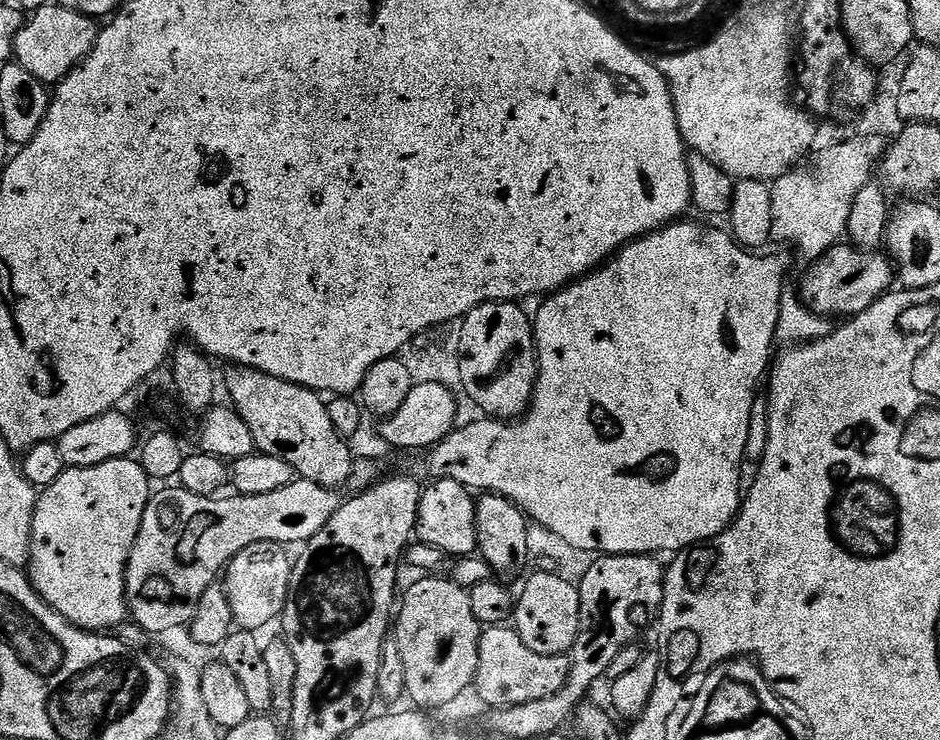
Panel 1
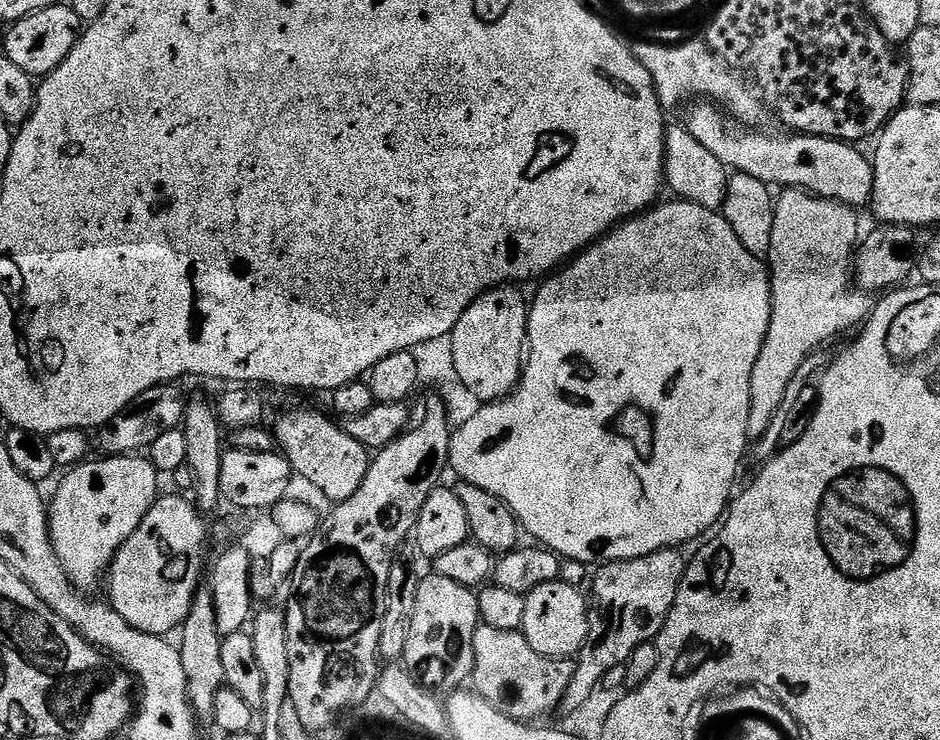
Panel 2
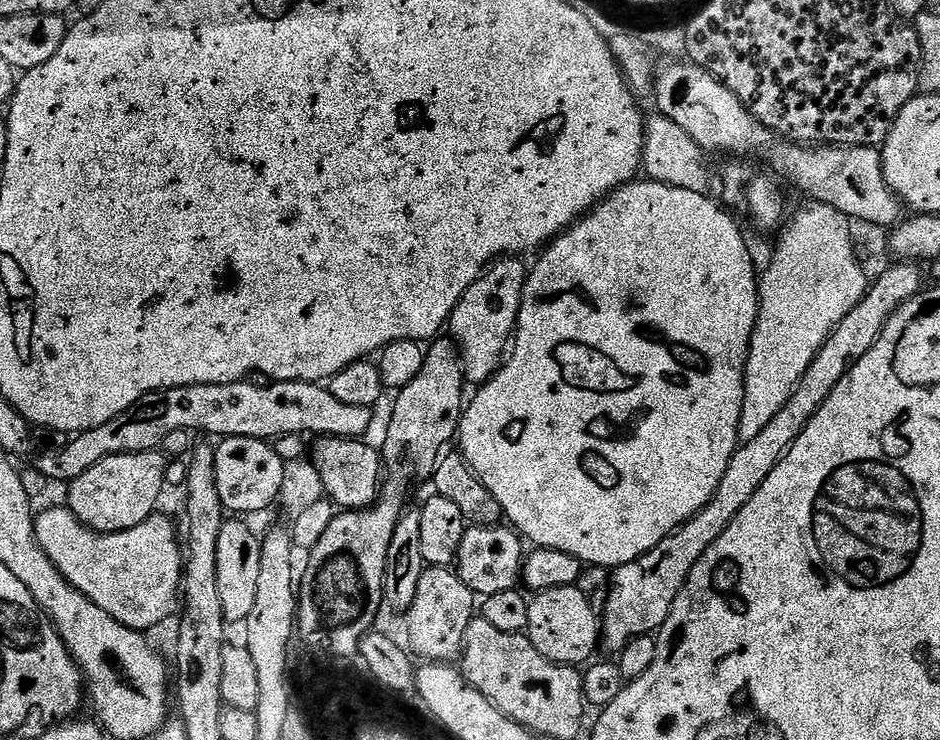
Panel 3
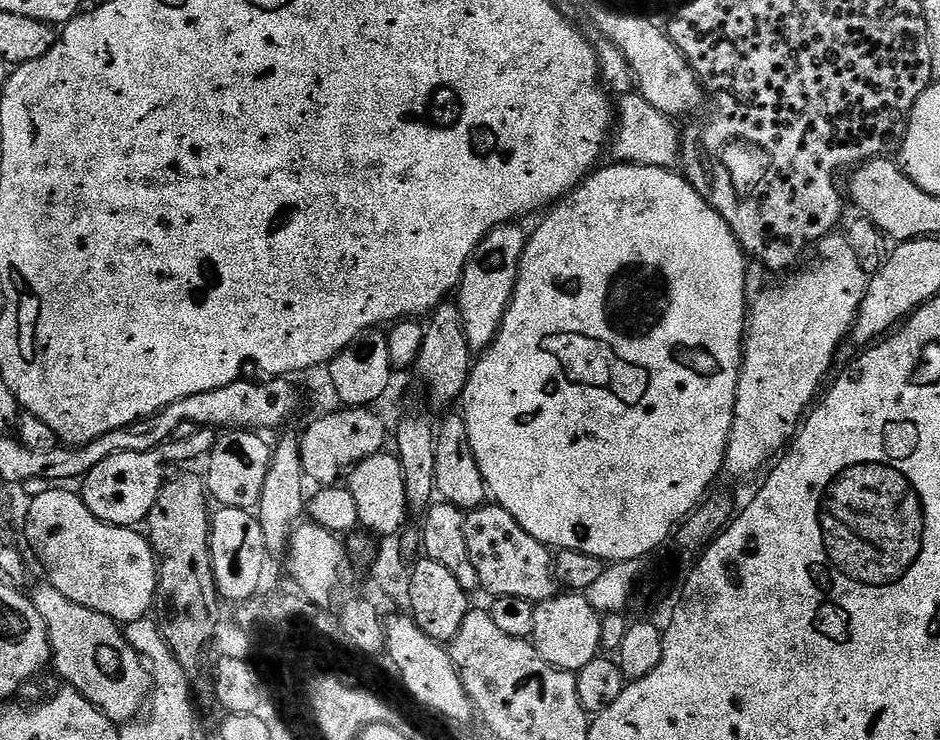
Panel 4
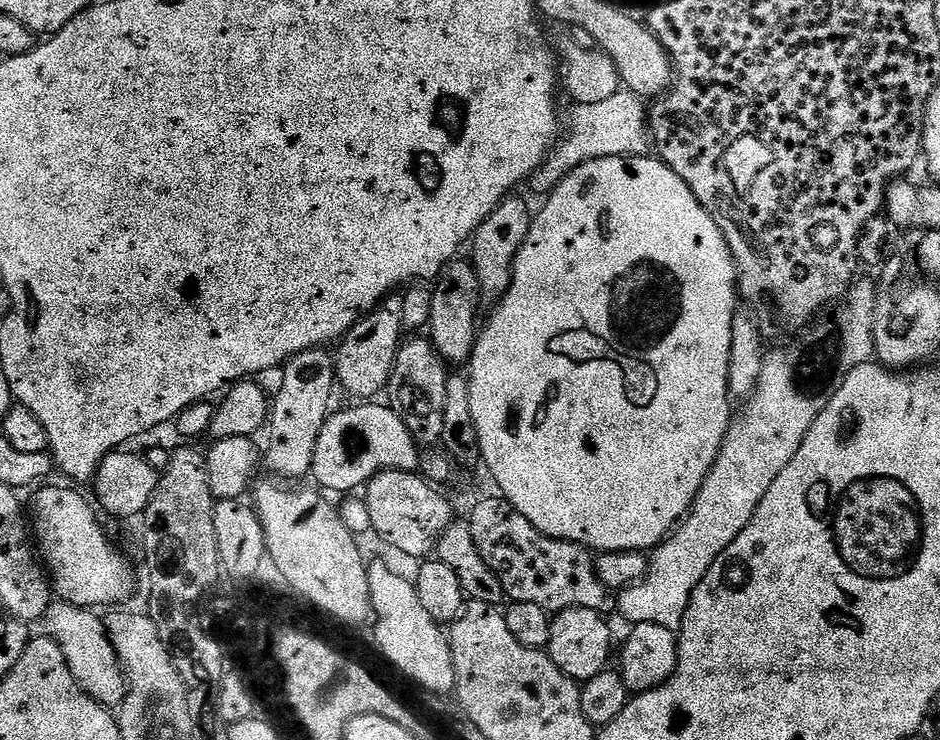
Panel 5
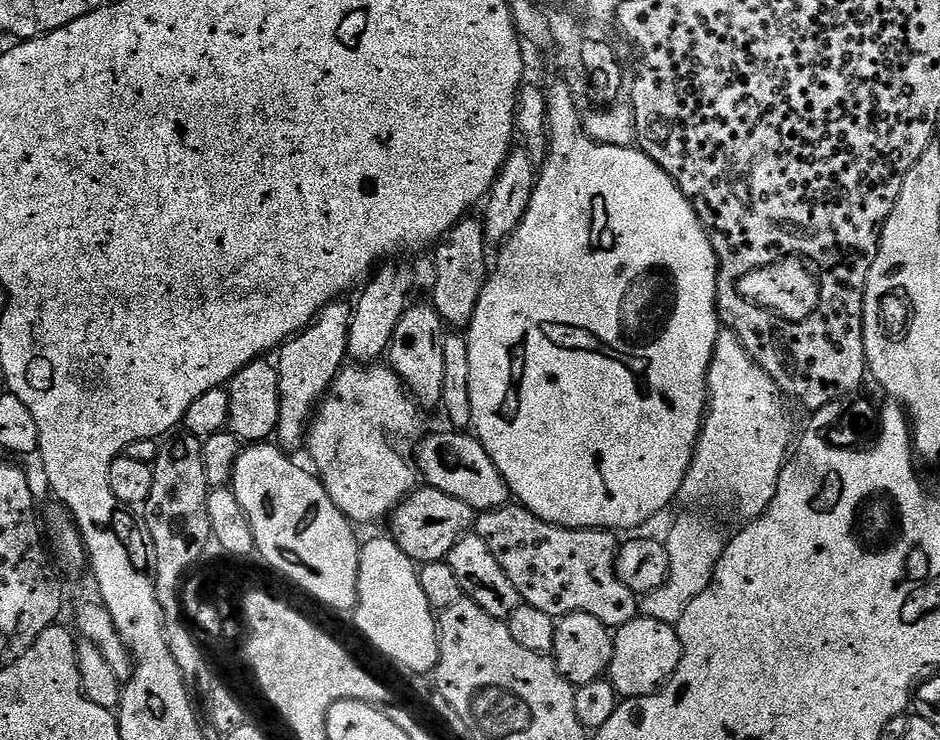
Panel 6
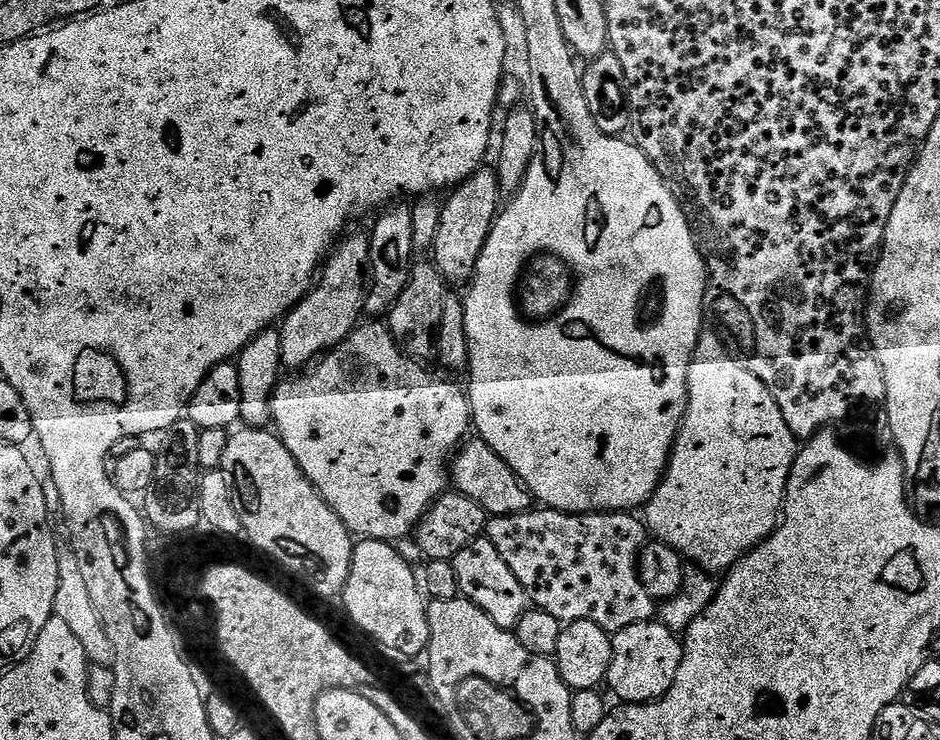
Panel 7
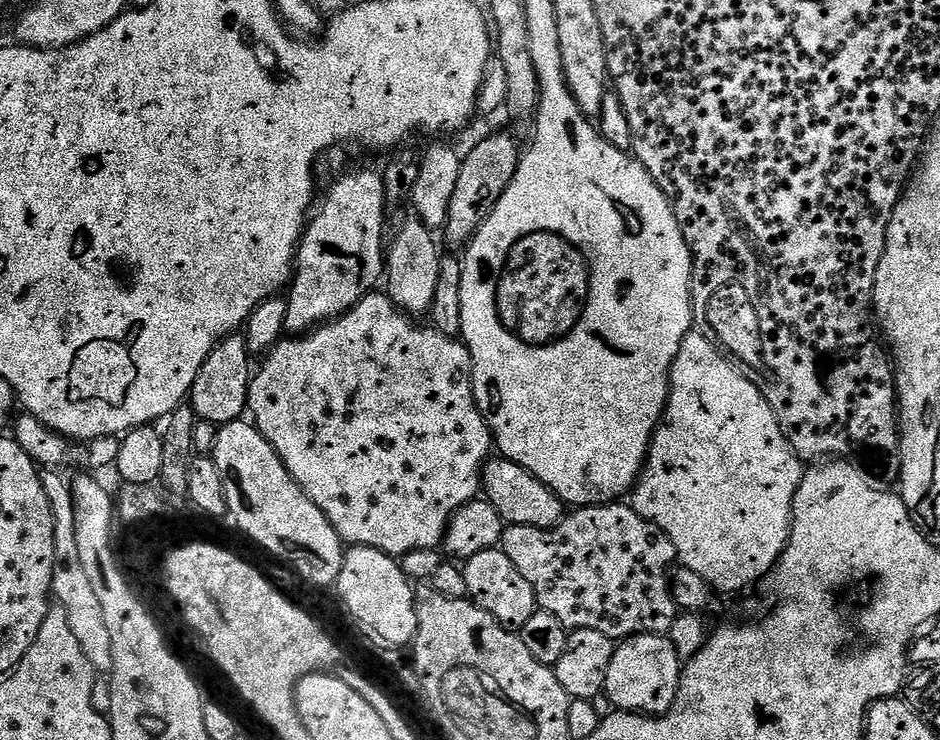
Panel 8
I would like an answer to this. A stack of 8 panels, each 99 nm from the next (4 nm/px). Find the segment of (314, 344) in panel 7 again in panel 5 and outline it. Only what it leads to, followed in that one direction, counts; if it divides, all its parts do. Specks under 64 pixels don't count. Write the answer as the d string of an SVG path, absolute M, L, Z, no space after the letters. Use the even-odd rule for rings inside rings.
M323 347L311 348L305 352L299 352L297 356L291 356L288 360L288 363L283 365L282 373L284 372L284 377L280 380L280 389L277 390L276 396L271 397L270 400L270 415L267 418L266 423L266 433L268 432L268 452L266 448L266 468L268 464L269 473L275 474L277 477L283 478L288 482L300 482L303 476L307 477L312 471L312 463L314 462L314 446L318 446L318 434L322 434L322 426L330 415L330 407L328 408L328 403L332 400L332 387L335 389L337 387L337 378L336 378L336 362L331 351L325 350Z

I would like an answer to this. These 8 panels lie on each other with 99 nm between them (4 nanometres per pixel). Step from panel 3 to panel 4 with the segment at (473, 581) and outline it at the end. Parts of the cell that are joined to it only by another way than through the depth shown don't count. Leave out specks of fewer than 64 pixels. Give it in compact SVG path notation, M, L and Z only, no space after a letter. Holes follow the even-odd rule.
M495 502L483 504L481 508L471 509L465 515L466 546L470 549L470 562L474 562L474 570L478 570L480 588L489 592L489 597L505 596L506 598L526 598L533 602L549 600L557 595L558 581L556 578L556 566L554 563L553 549L547 544L538 542L518 522L514 522L514 514Z

